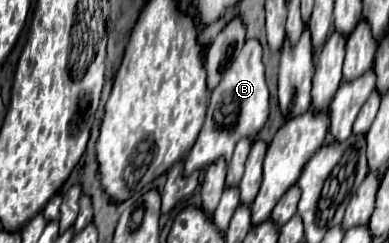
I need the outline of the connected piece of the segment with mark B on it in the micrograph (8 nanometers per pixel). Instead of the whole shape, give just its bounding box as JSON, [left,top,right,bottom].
[185,40,269,174]

